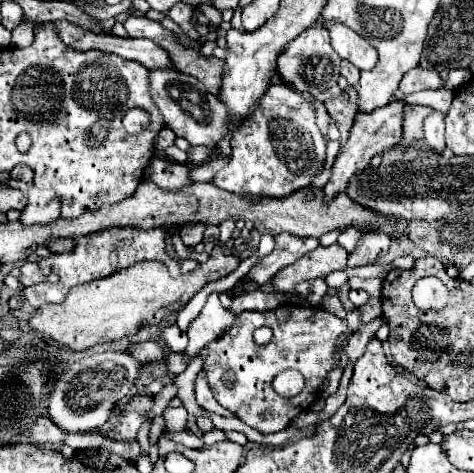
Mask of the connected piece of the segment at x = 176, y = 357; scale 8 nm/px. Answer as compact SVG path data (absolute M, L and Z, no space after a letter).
M179 352L179 354L167 354L167 356L165 356L165 366L167 366L169 378L175 378L177 374L185 372L187 366L189 366L195 358L197 358L197 354L195 354L195 356L187 356L187 354L183 354L183 352Z

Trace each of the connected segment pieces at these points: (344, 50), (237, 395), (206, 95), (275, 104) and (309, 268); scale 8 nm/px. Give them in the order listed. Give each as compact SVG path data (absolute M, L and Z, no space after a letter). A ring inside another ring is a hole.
M325 24L325 28L331 34L333 50L341 58L351 60L351 64L359 70L373 70L377 66L377 50L357 32L349 30L343 24Z
M283 304L275 310L247 310L237 314L233 326L217 340L207 344L207 356L203 358L203 372L207 374L209 388L215 400L235 412L239 420L255 428L261 434L275 434L289 426L289 422L311 408L321 394L321 386L327 378L327 372L335 368L333 350L341 334L347 332L347 322L335 314L315 308L315 306L297 306ZM261 326L273 330L271 342L259 346L253 340L253 332ZM283 370L299 370L305 376L305 388L293 398L279 396L271 382Z
M175 68L149 70L151 98L159 108L165 126L169 126L177 136L183 136L193 146L215 146L225 136L225 106L217 102L217 96L205 90L201 82L193 76L185 76Z
M271 84L249 122L231 138L231 162L217 172L213 184L249 200L285 198L307 188L325 166L327 140L315 124L315 108L295 90Z
M339 244L331 246L319 246L313 252L305 254L285 270L277 272L277 278L273 278L273 286L279 292L291 292L295 294L295 284L303 280L313 278L325 278L327 274L335 271L344 271L347 268L348 252Z

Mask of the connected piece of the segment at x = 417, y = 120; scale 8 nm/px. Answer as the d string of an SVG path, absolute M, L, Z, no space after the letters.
M407 104L403 112L403 144L413 144L423 138L423 120L431 112L429 106Z

